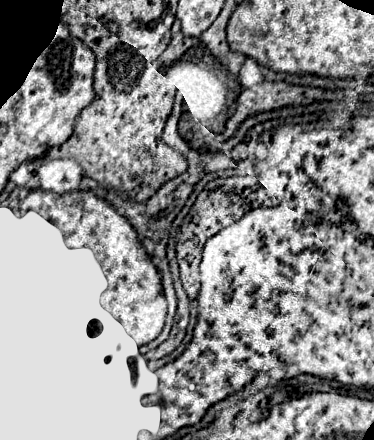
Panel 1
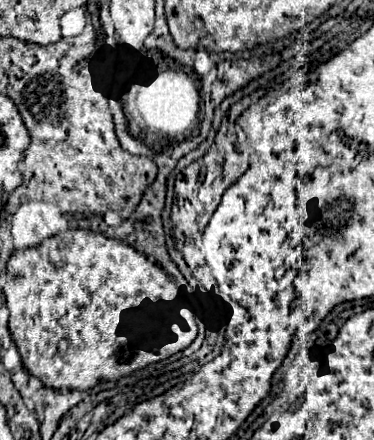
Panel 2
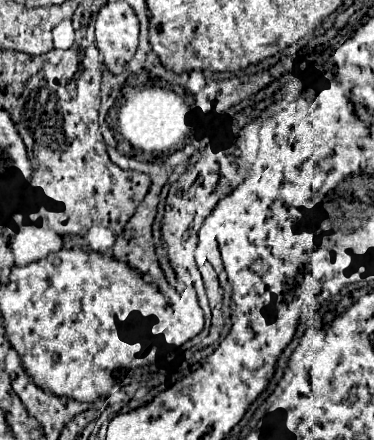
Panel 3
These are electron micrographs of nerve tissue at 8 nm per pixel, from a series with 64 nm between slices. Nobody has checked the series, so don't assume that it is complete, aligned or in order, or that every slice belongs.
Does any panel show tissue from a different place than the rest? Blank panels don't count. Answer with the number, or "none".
none

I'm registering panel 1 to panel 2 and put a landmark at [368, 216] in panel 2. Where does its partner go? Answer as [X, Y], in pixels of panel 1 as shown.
[370, 311]

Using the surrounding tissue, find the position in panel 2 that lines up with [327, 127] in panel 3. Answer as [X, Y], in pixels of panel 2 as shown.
[314, 140]

